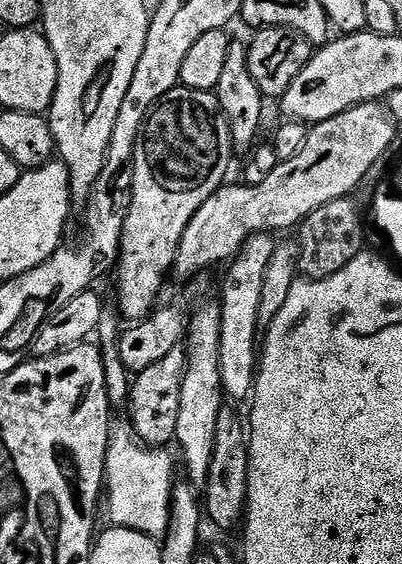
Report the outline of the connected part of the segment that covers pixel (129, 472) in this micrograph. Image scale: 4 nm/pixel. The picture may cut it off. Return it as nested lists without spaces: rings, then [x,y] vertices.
[[[112,425],[111,439],[107,445],[107,473],[105,475],[105,510],[111,517],[111,526],[120,526],[147,534],[153,539],[162,539],[169,528],[169,516],[171,515],[171,458],[168,451],[163,448],[152,448],[144,446],[135,437],[130,425]]]

